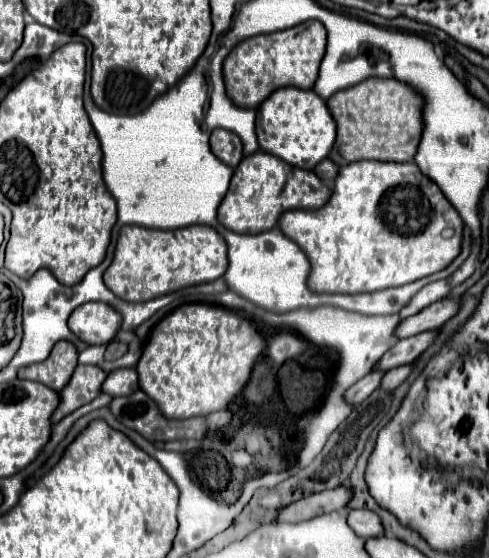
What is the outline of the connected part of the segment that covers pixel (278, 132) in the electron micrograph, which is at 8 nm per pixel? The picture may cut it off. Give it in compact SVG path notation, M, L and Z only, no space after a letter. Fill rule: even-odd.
M282 87L258 107L256 135L262 151L268 151L294 167L314 169L332 151L336 141L336 121L326 101L312 89Z

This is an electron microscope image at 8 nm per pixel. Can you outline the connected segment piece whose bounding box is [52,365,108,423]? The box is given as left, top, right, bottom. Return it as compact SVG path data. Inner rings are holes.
M78 365L68 387L60 391L60 405L52 415L52 421L58 423L78 407L96 399L102 393L102 383L106 377L108 373L96 365Z

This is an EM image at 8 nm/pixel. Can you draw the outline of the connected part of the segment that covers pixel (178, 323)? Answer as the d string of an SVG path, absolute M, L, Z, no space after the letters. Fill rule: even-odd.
M190 303L177 307L164 317L150 333L144 353L136 365L140 387L152 397L160 411L170 419L188 419L226 409L250 379L250 371L264 351L264 339L252 322L242 315L218 305Z

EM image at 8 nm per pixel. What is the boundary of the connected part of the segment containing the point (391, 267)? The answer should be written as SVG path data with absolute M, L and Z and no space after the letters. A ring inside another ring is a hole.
M356 161L340 169L332 199L320 209L296 209L280 217L278 227L294 239L312 263L310 289L318 293L366 293L400 287L446 269L462 249L464 221L438 189L414 163Z

